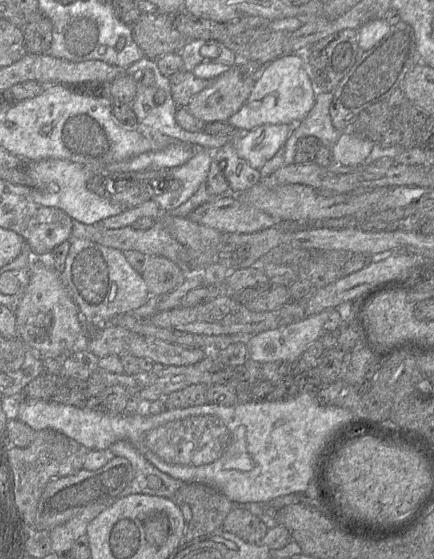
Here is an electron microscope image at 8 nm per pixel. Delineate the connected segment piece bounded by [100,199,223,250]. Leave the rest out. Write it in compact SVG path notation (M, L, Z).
M152 199L136 207L125 209L118 215L100 221L107 229L117 229L131 226L134 221L142 217L151 217L161 222L170 235L186 248L206 250L214 248L220 242L222 232L195 222L189 218L182 218L164 212Z

